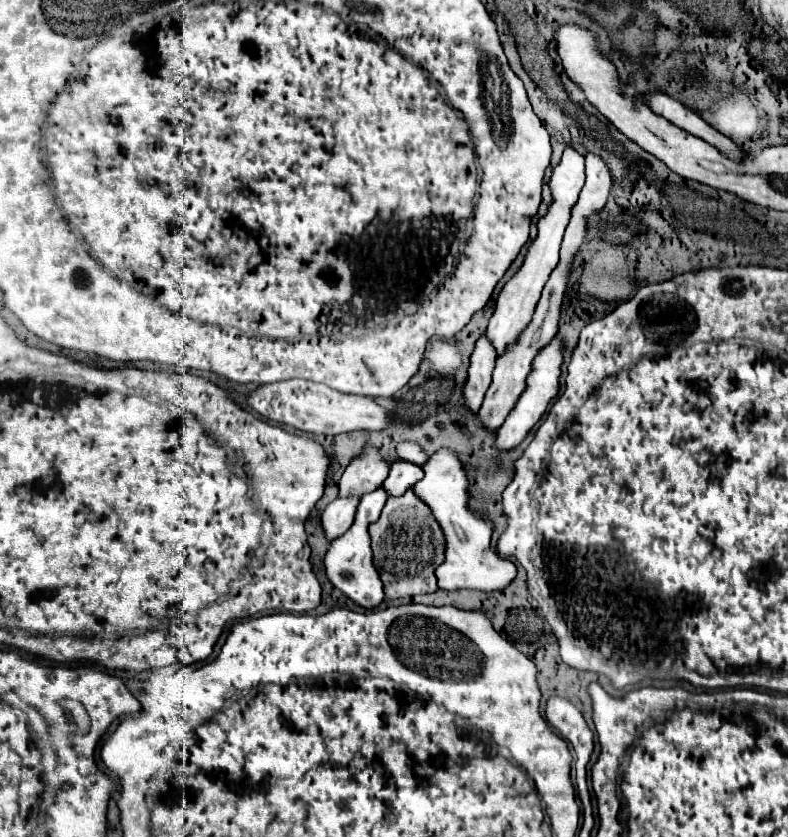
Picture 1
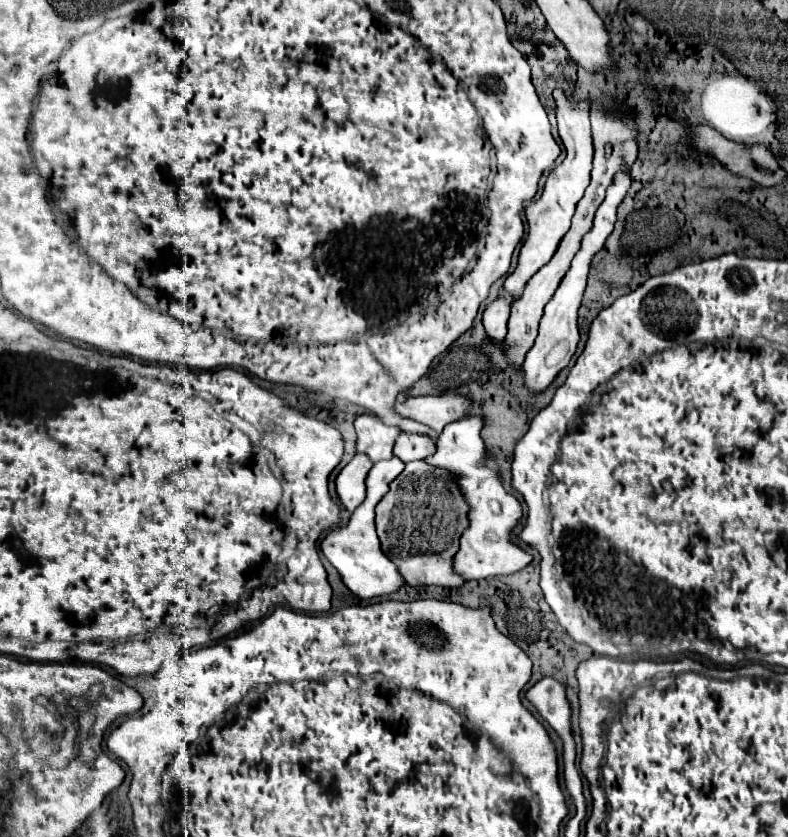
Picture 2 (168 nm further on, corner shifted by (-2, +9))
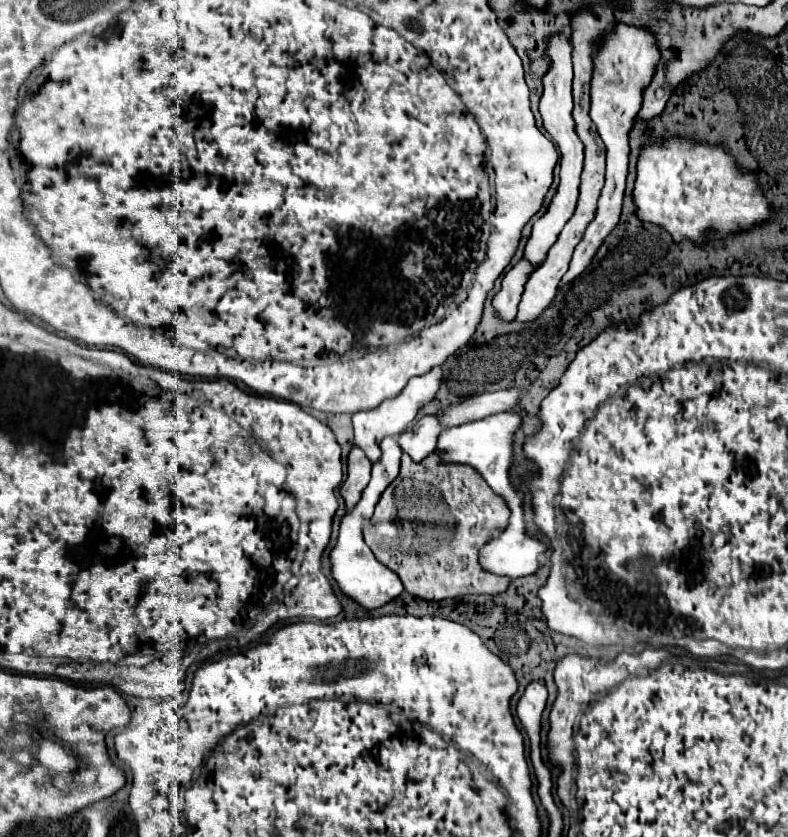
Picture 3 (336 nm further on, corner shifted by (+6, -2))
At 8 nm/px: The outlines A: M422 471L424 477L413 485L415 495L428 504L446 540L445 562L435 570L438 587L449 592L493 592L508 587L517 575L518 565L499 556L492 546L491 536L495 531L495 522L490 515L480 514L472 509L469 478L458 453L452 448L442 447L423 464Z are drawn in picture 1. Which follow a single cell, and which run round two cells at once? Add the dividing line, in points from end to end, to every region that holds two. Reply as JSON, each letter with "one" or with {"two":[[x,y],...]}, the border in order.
{"A":"one"}

